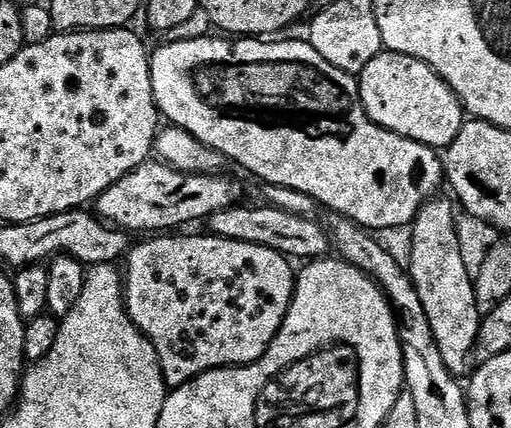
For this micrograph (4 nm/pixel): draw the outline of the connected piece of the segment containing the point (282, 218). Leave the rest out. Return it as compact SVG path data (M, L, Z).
M238 203L223 211L215 211L207 219L208 232L214 237L231 239L239 243L255 243L259 247L271 247L271 251L279 251L284 257L308 263L326 256L331 249L331 234L324 224L321 225L313 217L295 215L291 211L283 211L277 205L245 205Z

